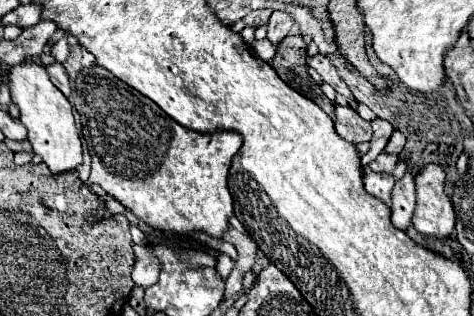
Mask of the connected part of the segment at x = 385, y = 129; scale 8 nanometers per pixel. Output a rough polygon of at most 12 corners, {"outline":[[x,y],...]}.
{"outline":[[376,118],[372,122],[370,150],[360,160],[368,164],[384,150],[394,132],[392,124]]}

